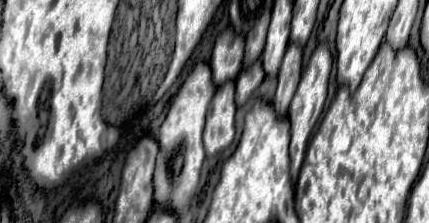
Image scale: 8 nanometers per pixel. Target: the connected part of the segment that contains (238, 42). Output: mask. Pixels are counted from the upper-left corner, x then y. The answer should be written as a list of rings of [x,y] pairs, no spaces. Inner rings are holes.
[[[227,28],[223,34],[219,34],[211,56],[215,86],[221,86],[237,78],[243,64],[243,46],[245,46],[245,36],[235,34],[233,28]]]

